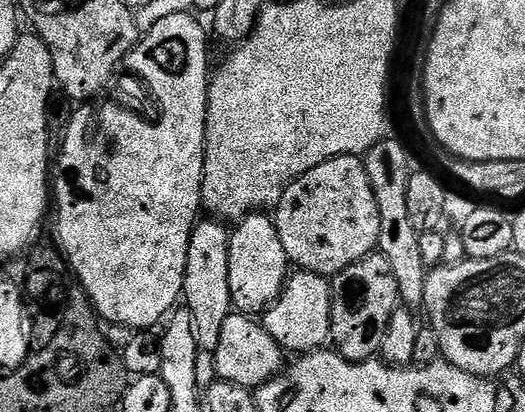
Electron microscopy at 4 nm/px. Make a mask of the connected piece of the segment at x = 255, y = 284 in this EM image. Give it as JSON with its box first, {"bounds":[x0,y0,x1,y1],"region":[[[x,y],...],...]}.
{"bounds":[230,211,290,314],"region":[[[263,211],[252,212],[239,221],[237,228],[230,232],[230,294],[235,311],[245,314],[263,314],[284,289],[284,283],[290,275],[290,261],[286,254],[286,246],[282,246],[282,238],[276,229],[276,221]]]}

